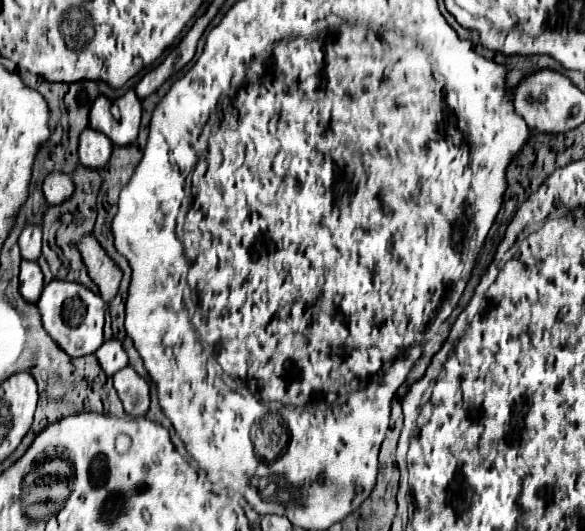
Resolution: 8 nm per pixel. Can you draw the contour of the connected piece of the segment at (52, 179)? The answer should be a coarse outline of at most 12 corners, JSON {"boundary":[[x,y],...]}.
{"boundary":[[50,172],[42,182],[48,204],[72,194],[72,180],[64,172]]}

